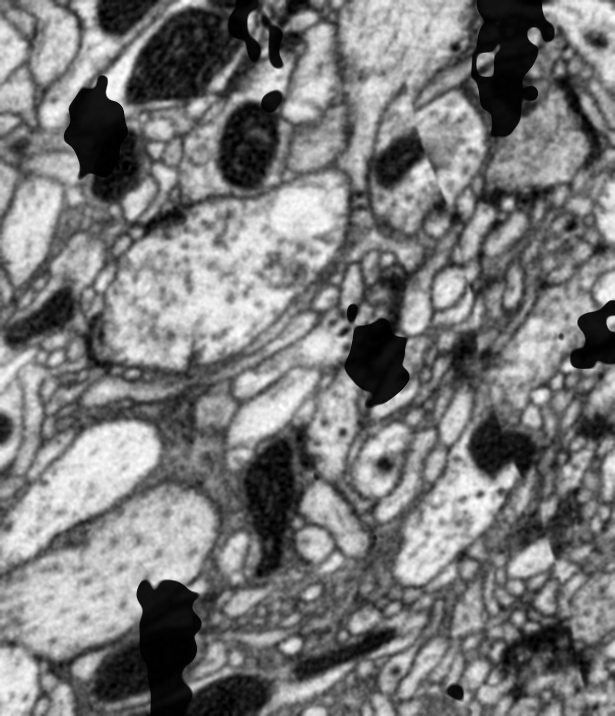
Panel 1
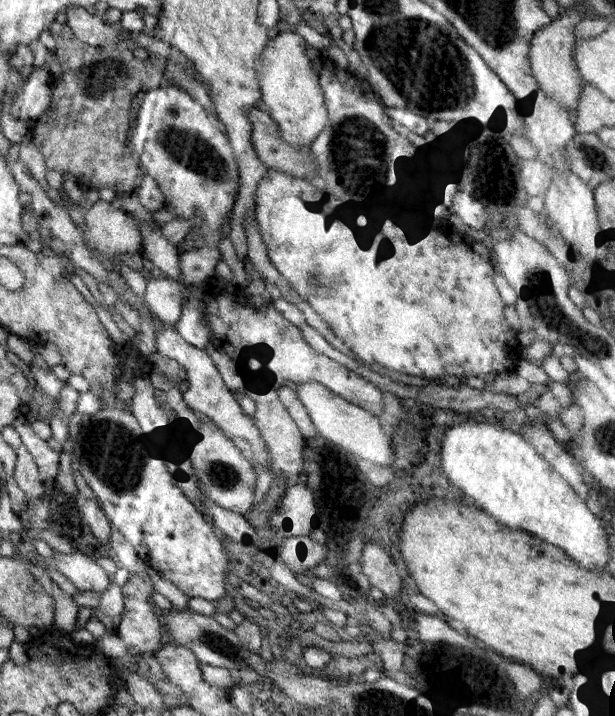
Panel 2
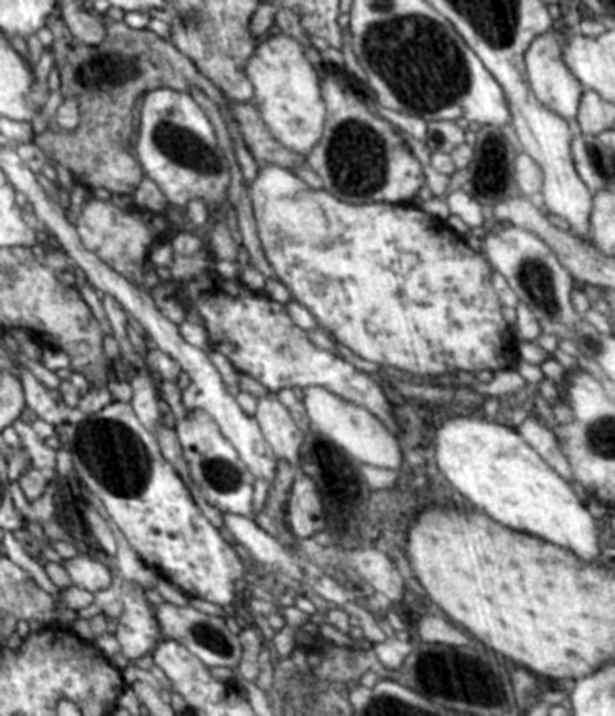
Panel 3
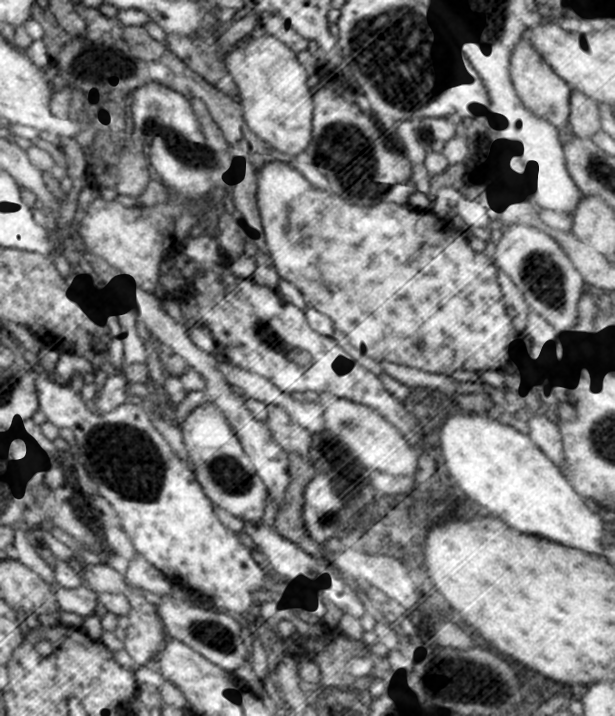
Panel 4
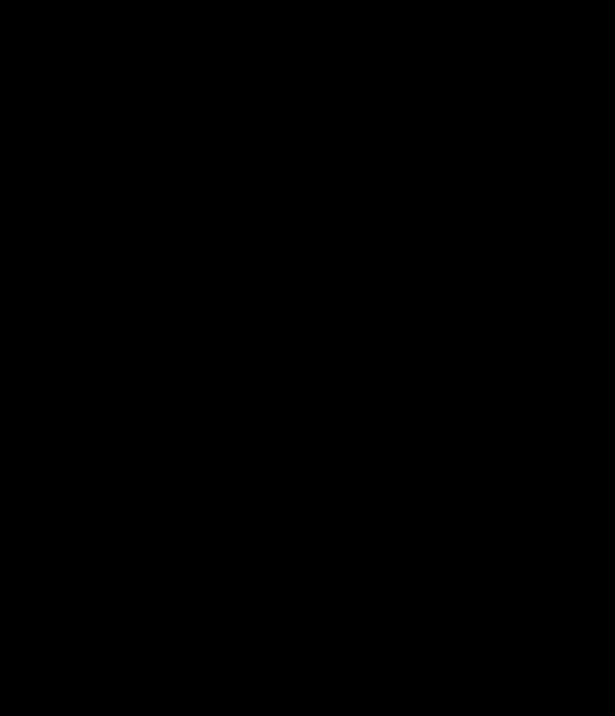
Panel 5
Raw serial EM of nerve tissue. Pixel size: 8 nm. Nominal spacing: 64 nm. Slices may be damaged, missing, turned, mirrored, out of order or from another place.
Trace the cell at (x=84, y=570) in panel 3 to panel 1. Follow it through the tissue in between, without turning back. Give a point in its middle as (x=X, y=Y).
(x=540, y=556)

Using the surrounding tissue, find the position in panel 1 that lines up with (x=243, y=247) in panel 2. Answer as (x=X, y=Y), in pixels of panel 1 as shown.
(x=368, y=236)

